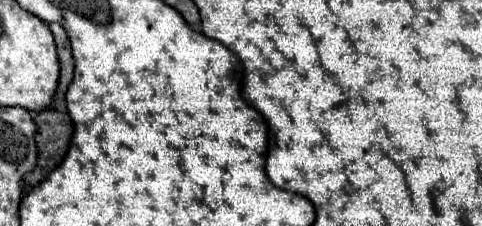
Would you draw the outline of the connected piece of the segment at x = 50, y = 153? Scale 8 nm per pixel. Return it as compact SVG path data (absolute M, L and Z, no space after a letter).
M42 110L36 118L36 146L38 146L38 164L32 172L28 172L24 176L24 186L32 188L38 182L42 182L50 170L54 170L70 144L72 138L72 120L66 112L58 112L58 110Z

